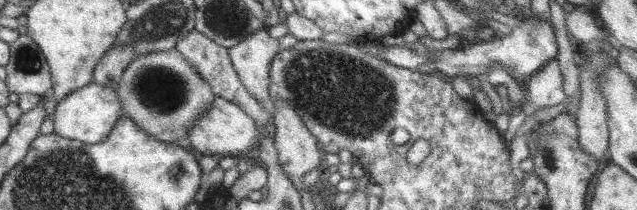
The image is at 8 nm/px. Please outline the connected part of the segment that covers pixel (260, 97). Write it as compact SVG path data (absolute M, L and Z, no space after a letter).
M261 28L227 50L241 85L269 115L273 113L273 103L268 95L268 69L279 48L277 40L267 34L267 28Z

